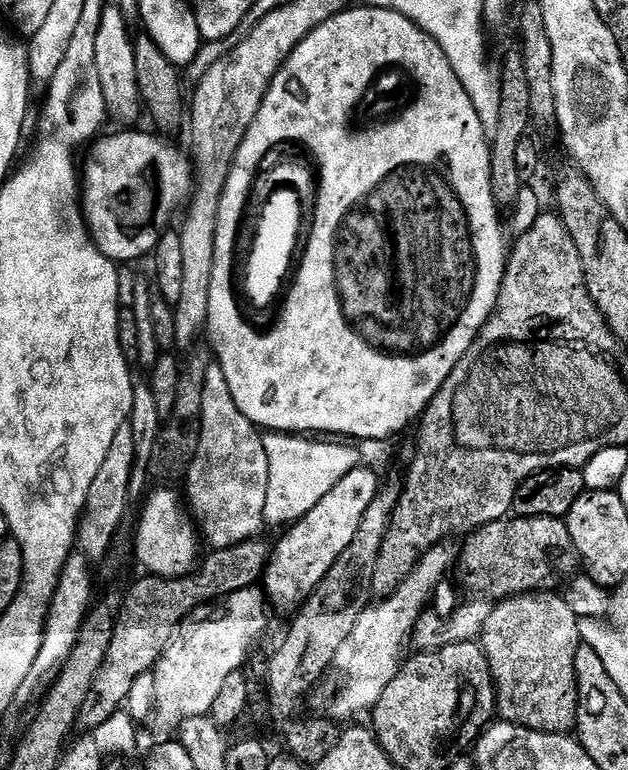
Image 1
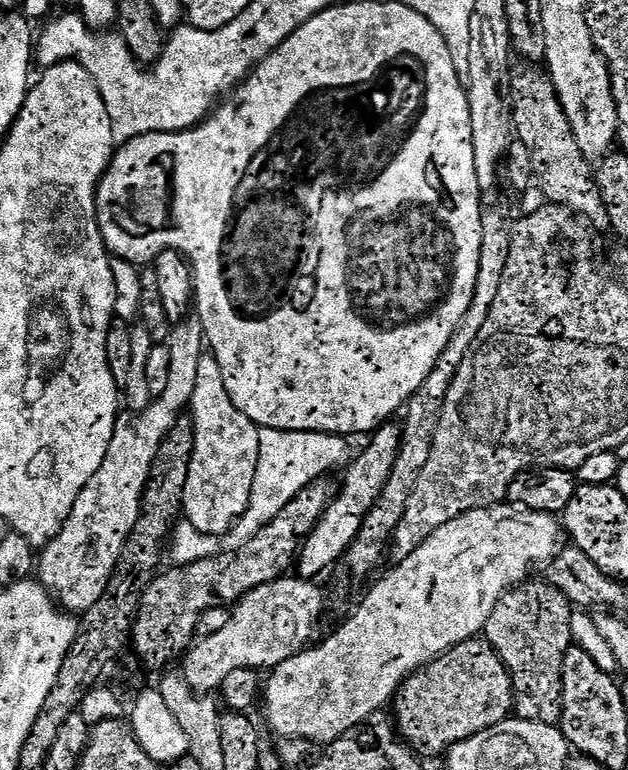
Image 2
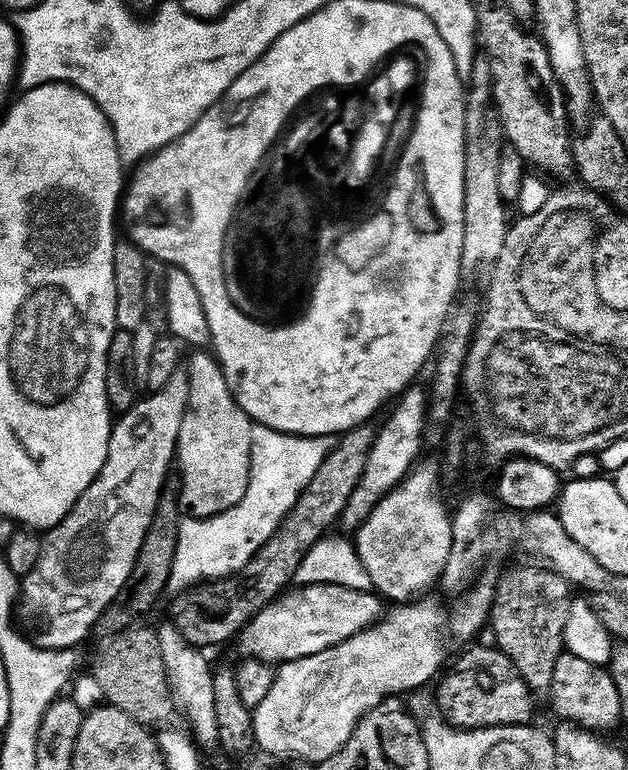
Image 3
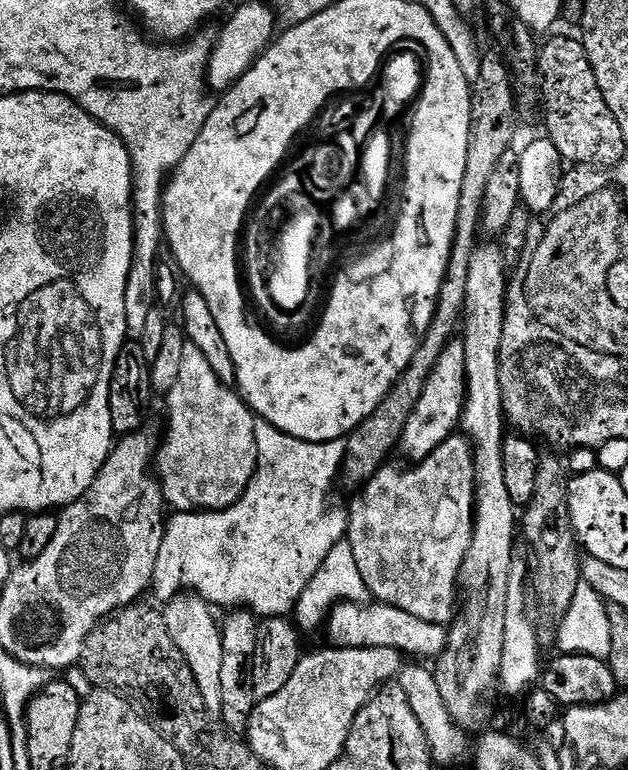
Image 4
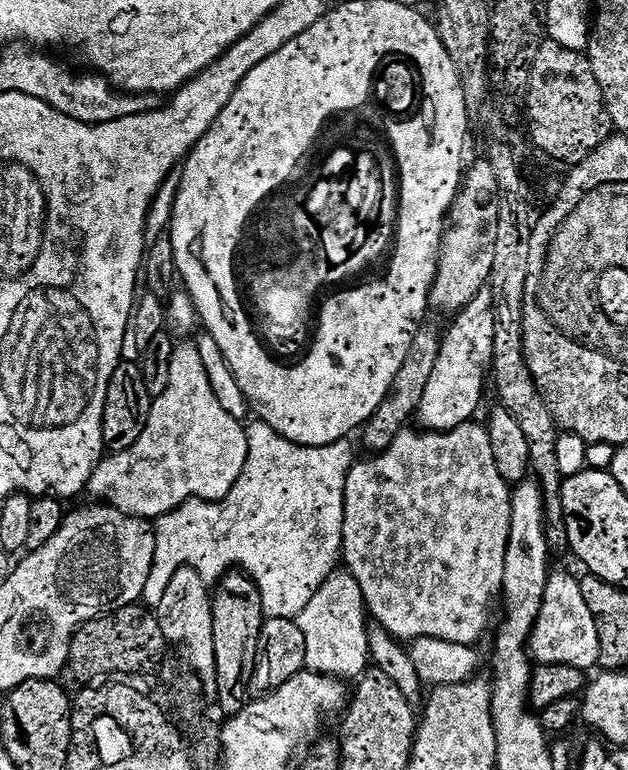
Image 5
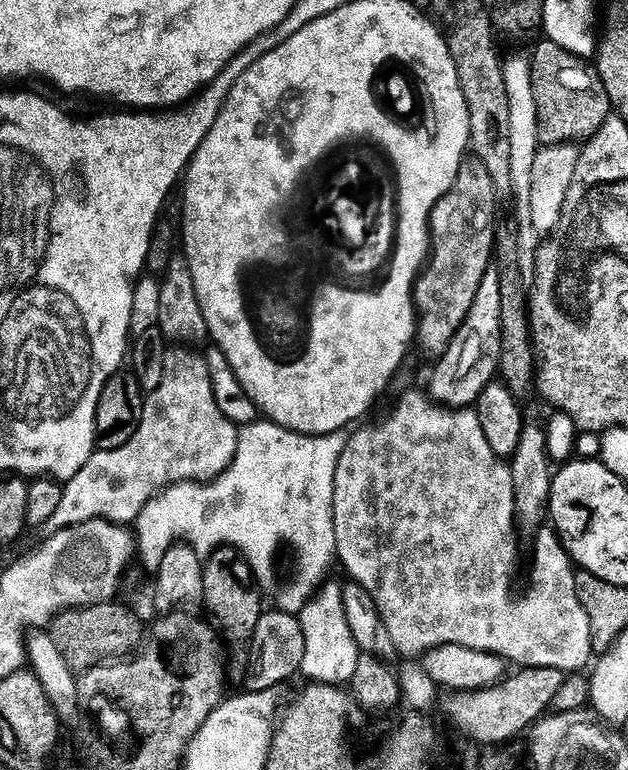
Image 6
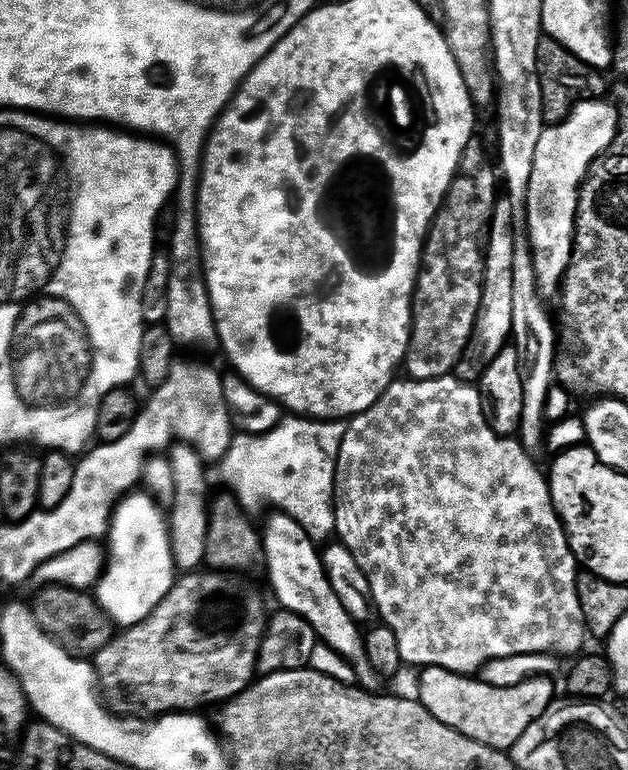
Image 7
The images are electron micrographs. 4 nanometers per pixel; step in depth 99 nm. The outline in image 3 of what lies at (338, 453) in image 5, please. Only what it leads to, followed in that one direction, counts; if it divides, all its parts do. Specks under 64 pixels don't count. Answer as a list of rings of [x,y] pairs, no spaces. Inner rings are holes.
[[[253,427],[252,473],[242,502],[209,520],[181,519],[168,592],[180,598],[197,586],[228,582],[243,574],[250,566],[253,554],[265,548],[283,526],[310,482],[314,482],[318,466],[326,462],[336,445],[337,441],[331,436],[287,436],[278,430]]]

